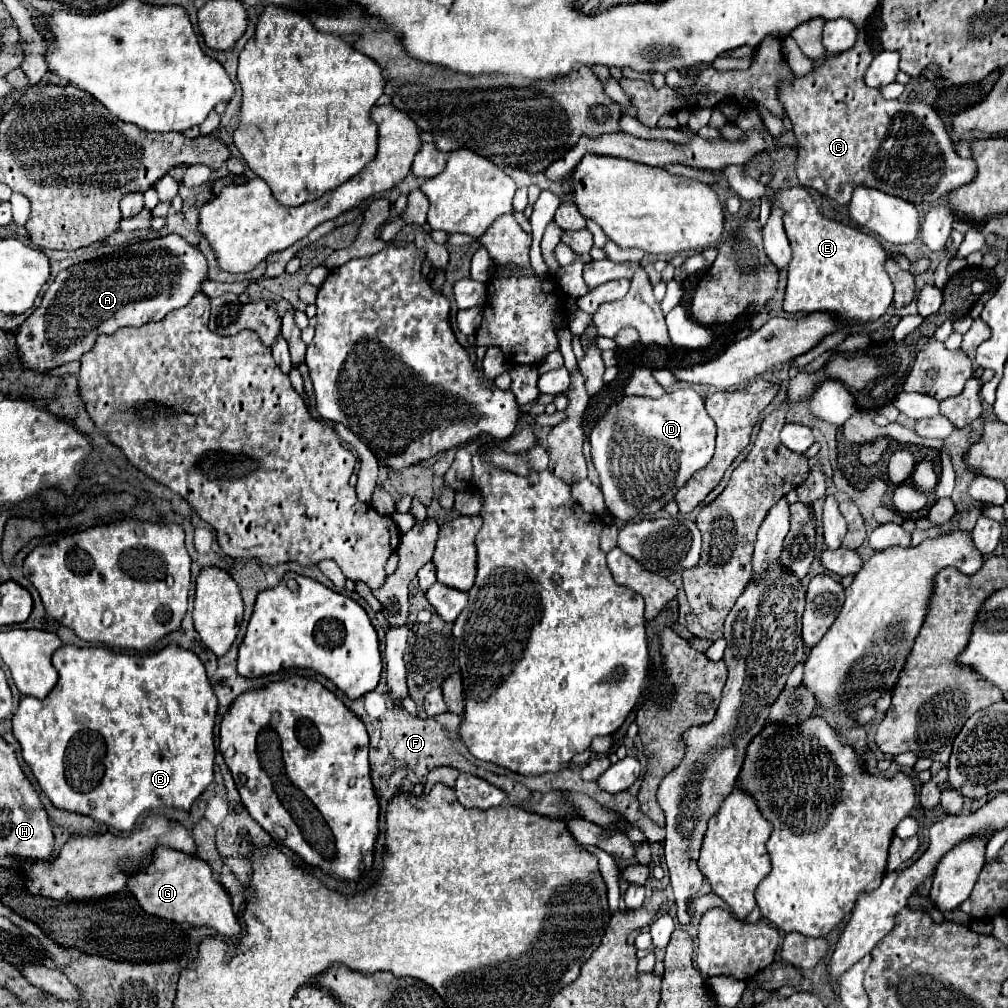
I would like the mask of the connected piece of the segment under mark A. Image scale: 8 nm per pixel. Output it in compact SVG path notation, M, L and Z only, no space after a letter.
M165 235L153 241L139 241L111 255L73 265L55 277L41 305L25 319L25 323L15 335L23 367L27 371L49 371L69 361L81 359L81 355L95 345L97 335L113 335L121 327L139 327L149 321L159 321L169 311L181 309L193 299L193 295L201 291L201 283L205 279L207 261L203 253L193 249L187 241L183 241L177 235Z

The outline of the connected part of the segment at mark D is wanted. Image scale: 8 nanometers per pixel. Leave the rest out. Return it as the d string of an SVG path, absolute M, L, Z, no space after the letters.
M693 389L669 391L659 399L623 397L619 403L611 405L609 411L595 423L589 435L589 443L607 509L621 521L639 521L661 511L667 501L673 501L677 489L711 461L715 449L715 423L705 411L703 397Z

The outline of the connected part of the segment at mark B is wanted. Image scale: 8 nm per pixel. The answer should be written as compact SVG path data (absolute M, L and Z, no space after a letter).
M169 643L167 647L155 651L155 653L137 653L137 655L125 655L125 653L113 653L103 647L75 647L75 645L61 645L53 653L53 667L59 673L59 681L53 687L53 691L41 701L37 697L23 697L19 701L19 707L13 715L13 735L21 745L23 761L29 765L33 777L41 785L43 793L53 801L55 807L65 811L75 811L87 817L93 817L95 821L113 825L119 831L131 831L139 815L149 813L157 807L181 807L189 809L191 803L207 789L207 785L213 781L213 763L215 763L215 745L213 745L213 727L215 727L215 715L217 715L217 697L209 685L205 667L201 659L175 643Z

